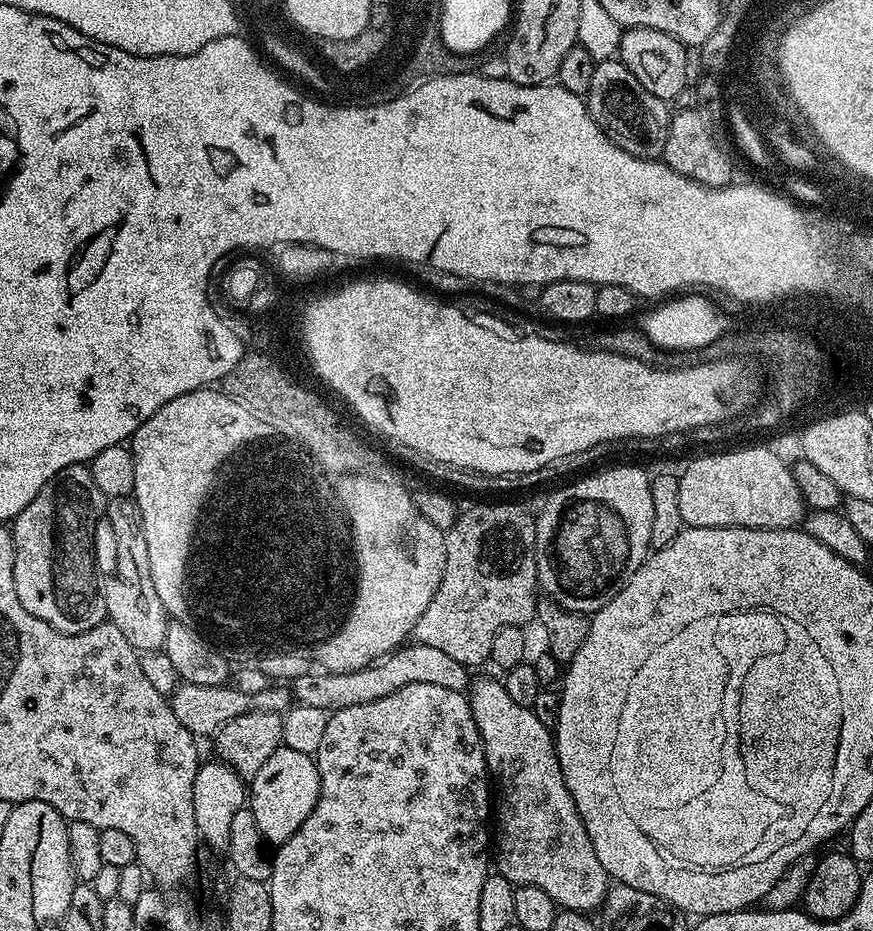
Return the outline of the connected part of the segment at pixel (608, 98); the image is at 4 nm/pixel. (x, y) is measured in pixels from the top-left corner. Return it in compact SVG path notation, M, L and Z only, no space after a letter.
M619 59L601 60L590 78L590 91L586 97L588 112L598 122L598 126L611 138L614 146L622 146L626 154L643 160L658 160L663 157L666 134L672 121L669 105L650 94L630 74L630 70Z

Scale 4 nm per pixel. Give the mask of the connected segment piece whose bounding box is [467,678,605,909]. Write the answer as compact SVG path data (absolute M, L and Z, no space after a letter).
M473 679L467 697L480 731L491 779L500 780L500 792L504 795L500 804L500 829L494 832L495 871L514 886L536 884L538 890L546 890L548 897L556 901L561 909L573 907L572 892L588 892L592 887L603 889L605 870L594 854L590 834L578 814L570 790L564 784L562 766L556 757L553 729L538 722L531 708L511 701L510 694L506 694L499 679Z

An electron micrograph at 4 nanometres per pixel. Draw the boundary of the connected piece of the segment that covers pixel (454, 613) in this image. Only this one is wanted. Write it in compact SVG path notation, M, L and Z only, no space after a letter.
M476 504L459 513L454 526L447 529L446 570L442 582L430 598L430 606L422 610L422 618L412 628L411 639L418 644L434 646L450 654L455 661L473 666L492 655L494 634L503 628L528 626L537 619L536 602L536 522L533 513L523 512L516 504Z

